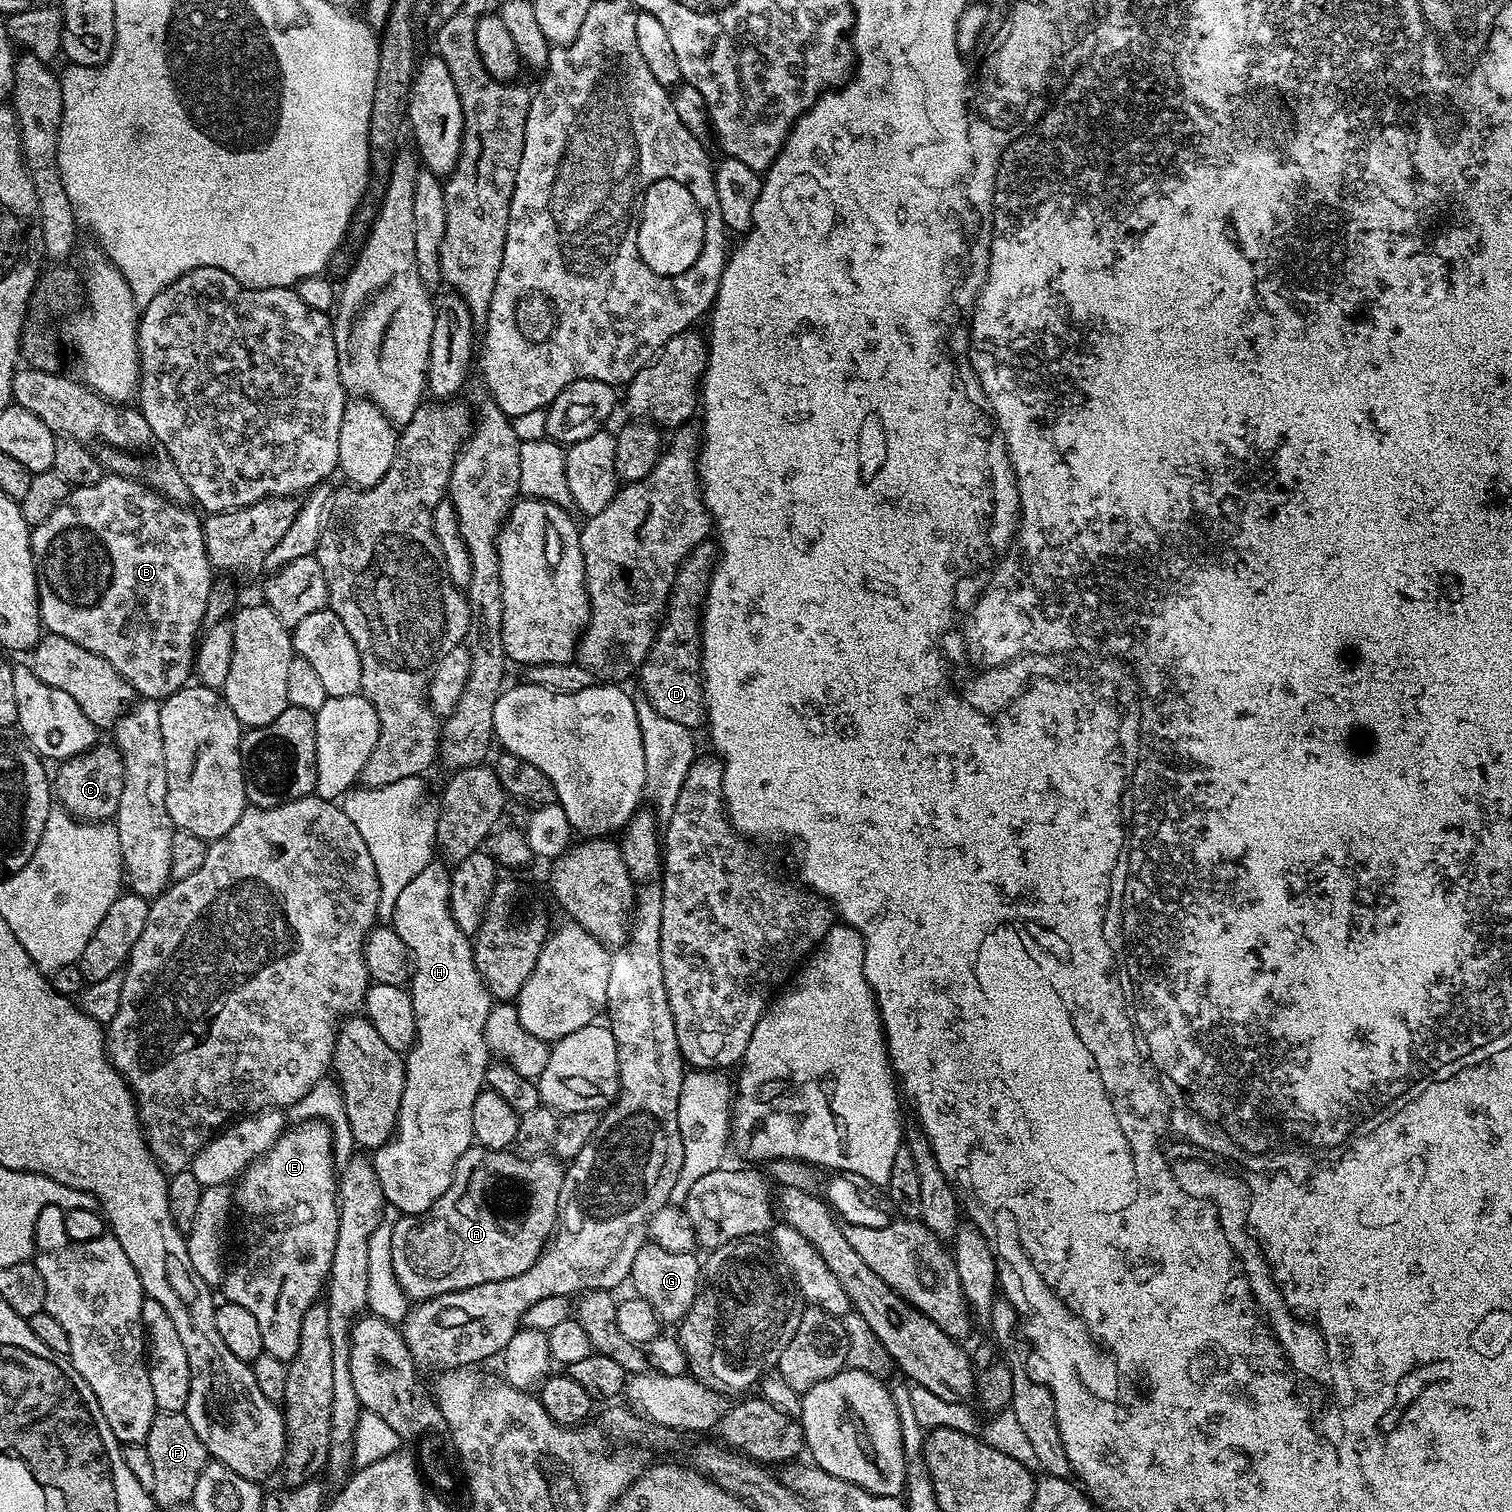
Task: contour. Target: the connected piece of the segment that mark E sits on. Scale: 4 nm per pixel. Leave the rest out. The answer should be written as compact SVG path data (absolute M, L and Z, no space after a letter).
M321 1120L293 1123L278 1142L245 1170L234 1184L234 1204L244 1219L244 1253L240 1264L227 1269L222 1281L223 1299L243 1306L254 1314L262 1334L265 1352L285 1362L298 1354L298 1334L302 1334L302 1318L321 1299L326 1288L334 1248L338 1246L340 1205L338 1203L338 1169L332 1157L332 1132Z

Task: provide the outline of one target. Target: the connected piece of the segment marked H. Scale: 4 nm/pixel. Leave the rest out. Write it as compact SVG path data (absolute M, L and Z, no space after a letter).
M433 862L428 864L426 870L422 870L422 874L418 874L418 878L412 879L402 889L402 895L398 897L398 902L394 902L394 918L390 922L390 927L396 931L398 938L402 938L402 942L406 942L410 953L410 995L416 1015L416 1042L406 1054L404 1062L406 1086L402 1090L402 1106L398 1114L396 1131L391 1140L387 1140L382 1147L375 1149L371 1162L378 1174L378 1182L382 1186L385 1201L391 1207L393 1204L398 1210L397 1213L405 1216L423 1216L434 1206L434 1202L438 1202L438 1198L442 1198L442 1194L446 1194L446 1190L454 1178L458 1158L462 1158L462 1154L466 1154L466 1150L473 1147L474 1144L470 1110L474 1110L474 1098L478 1098L478 1094L485 1087L484 1076L488 1073L490 1053L486 1046L484 1031L486 1030L486 1018L490 1014L494 1001L476 969L474 954L472 953L473 941L466 934L462 934L462 930L458 930L458 924L454 922L454 918L450 914L450 868L447 863Z

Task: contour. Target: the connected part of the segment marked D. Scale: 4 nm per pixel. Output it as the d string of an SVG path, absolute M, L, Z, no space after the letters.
M706 539L692 551L676 571L672 593L668 595L668 607L662 617L660 629L650 646L650 654L640 663L639 691L658 710L673 722L696 730L706 720L704 706L704 677L700 658L700 618L704 596L708 592L710 569L718 556L718 548Z

